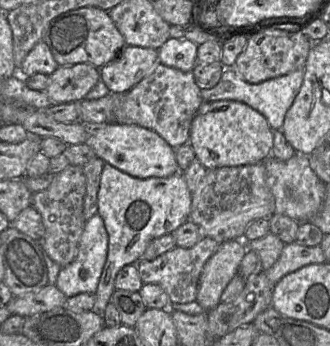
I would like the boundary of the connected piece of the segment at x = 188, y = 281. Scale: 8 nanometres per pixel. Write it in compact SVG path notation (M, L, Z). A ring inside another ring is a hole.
M202 237L193 247L175 246L155 259L140 259L137 262L138 274L143 284L153 283L163 288L171 303L190 303L196 300L198 284L206 261L216 252L220 243L210 237Z

